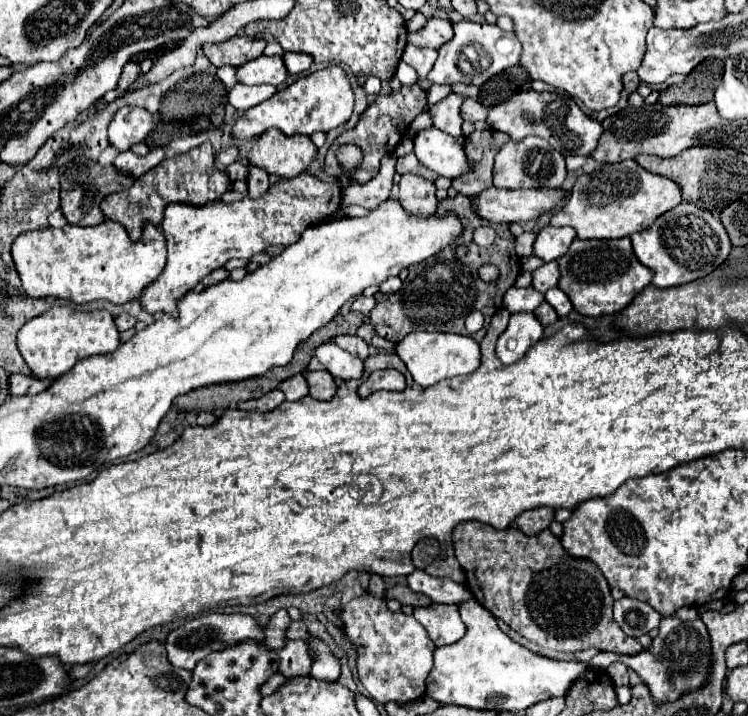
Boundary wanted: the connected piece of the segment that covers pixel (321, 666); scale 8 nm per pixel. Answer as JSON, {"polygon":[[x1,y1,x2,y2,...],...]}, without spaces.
{"polygon":[[310,635,308,649,314,653,310,675,316,679,324,679,324,681,338,681,342,675,342,665,338,657,330,651,330,647,322,639]]}

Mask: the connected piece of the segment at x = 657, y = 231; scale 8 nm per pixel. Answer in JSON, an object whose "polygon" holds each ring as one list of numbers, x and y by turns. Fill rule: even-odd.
{"polygon":[[684,201,682,205,666,211,656,219,652,227,632,233,630,239,636,257,656,273,652,283,662,289,684,285,708,275,726,261,732,249,728,233,722,227,720,219,690,201]]}

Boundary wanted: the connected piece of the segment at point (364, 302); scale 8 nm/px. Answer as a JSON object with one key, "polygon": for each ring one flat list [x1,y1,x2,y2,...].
{"polygon":[[358,295,358,297,354,299,354,303,352,303,352,311,358,311,358,313,364,313,364,315,368,315,368,313,372,311,372,307,374,307,374,305,376,305,374,297]]}

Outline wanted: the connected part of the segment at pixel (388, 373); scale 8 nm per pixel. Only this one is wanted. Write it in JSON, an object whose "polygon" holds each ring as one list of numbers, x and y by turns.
{"polygon":[[384,369,374,371,364,383,362,383,362,397,368,397,374,391,402,391,404,389,404,375,396,369]]}

